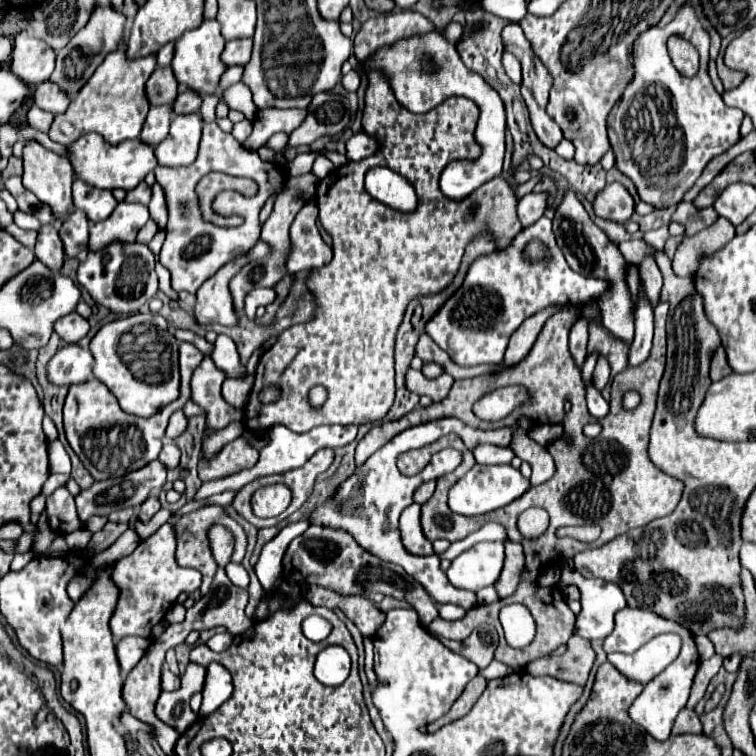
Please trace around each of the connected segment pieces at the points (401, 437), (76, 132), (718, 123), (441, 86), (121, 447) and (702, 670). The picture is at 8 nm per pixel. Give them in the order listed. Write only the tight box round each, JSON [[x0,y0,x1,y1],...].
[[309,418,511,610],[47,50,155,144],[607,2,743,208],[375,32,505,198],[63,342,203,480],[687,654,723,708]]

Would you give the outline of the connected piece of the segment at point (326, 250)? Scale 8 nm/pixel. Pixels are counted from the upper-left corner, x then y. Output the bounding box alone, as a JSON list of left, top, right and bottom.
[286,200,331,272]

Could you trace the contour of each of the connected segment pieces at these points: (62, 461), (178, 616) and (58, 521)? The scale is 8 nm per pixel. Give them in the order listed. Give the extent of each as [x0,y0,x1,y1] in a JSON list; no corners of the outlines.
[[49,440,71,473],[165,603,186,623],[47,488,81,536]]

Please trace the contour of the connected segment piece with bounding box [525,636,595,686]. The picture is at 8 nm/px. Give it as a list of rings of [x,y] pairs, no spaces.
[[[573,636],[569,638],[565,654],[533,660],[525,670],[532,676],[551,676],[557,680],[567,680],[583,686],[587,682],[593,660],[595,660],[595,652],[589,640]]]

